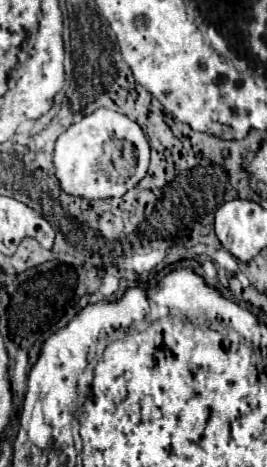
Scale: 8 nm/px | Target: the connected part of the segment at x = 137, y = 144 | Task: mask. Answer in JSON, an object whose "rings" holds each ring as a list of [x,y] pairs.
{"rings":[[[96,109],[70,125],[58,137],[52,157],[54,177],[58,179],[60,189],[84,199],[122,197],[146,175],[148,161],[150,145],[138,123],[110,109]]]}

